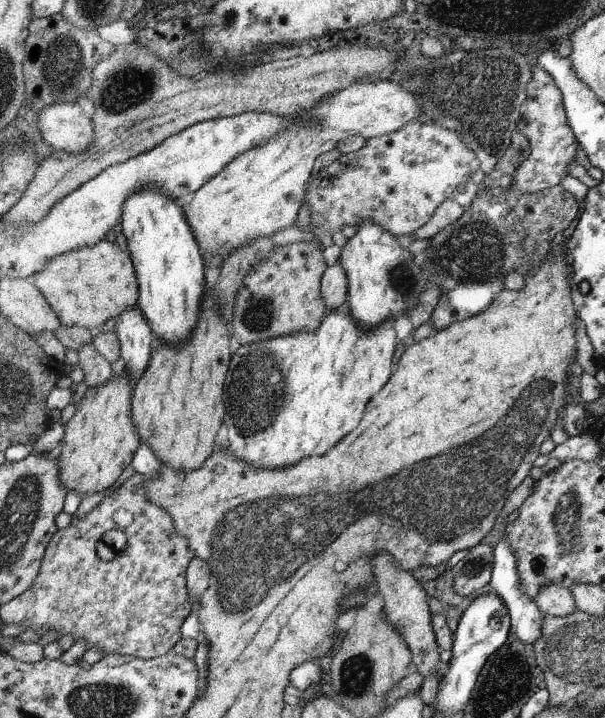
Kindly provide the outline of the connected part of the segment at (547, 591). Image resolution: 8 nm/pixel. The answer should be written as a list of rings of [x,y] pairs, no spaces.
[[[546,584],[533,600],[545,617],[566,618],[576,612],[571,589],[562,584]]]

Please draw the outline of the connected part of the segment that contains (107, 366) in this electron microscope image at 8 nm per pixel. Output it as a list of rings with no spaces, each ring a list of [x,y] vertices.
[[[94,345],[84,346],[78,352],[78,362],[84,371],[84,384],[88,388],[96,388],[106,384],[110,378],[114,378],[114,367],[96,350]]]

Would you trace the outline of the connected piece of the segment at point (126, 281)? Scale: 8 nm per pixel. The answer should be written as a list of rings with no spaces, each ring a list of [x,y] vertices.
[[[107,239],[98,242],[92,248],[72,250],[53,258],[44,270],[34,274],[30,280],[45,296],[62,325],[79,326],[91,332],[96,332],[107,320],[121,317],[126,310],[136,306],[137,301],[140,300],[140,284],[137,282],[136,267],[133,265],[132,257],[128,252],[121,250],[116,242],[112,244]]]

